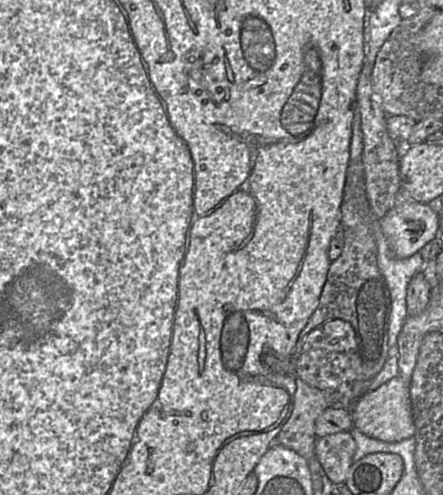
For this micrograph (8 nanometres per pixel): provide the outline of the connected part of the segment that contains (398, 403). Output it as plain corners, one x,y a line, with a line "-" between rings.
398,375
377,389
359,397
351,407
353,426
368,437
384,442
400,442
415,434
415,424
410,398
410,385

